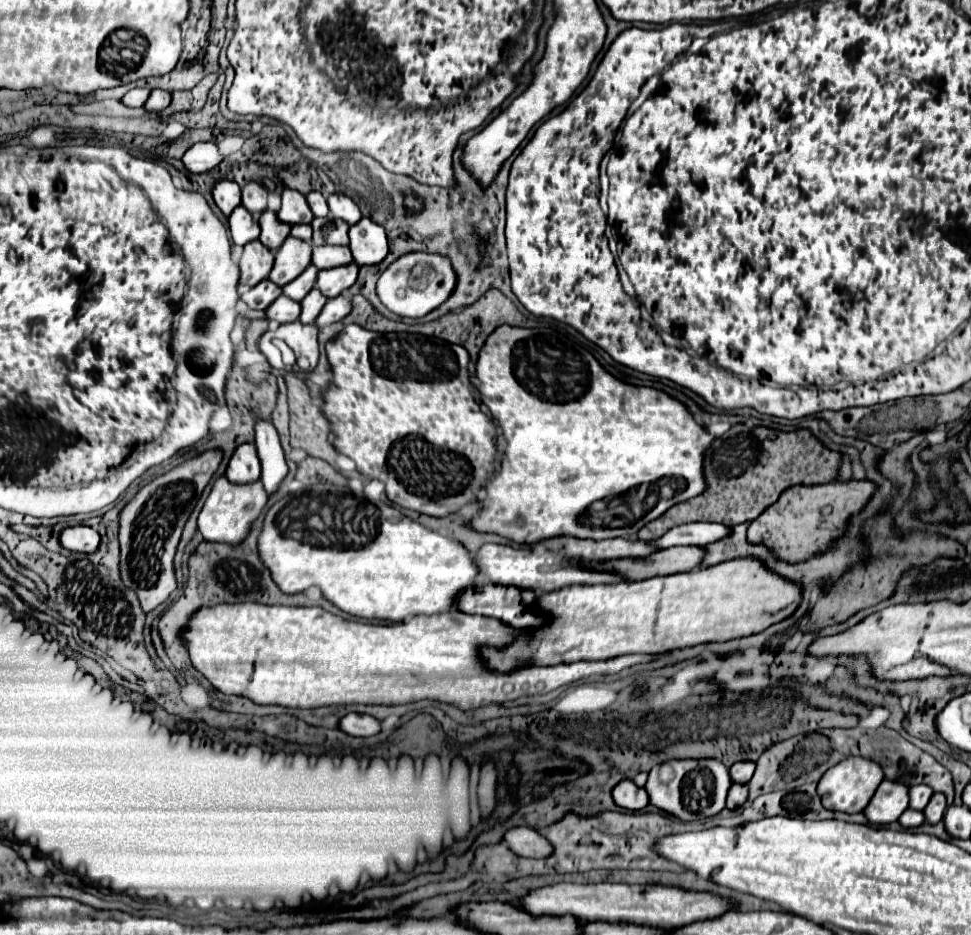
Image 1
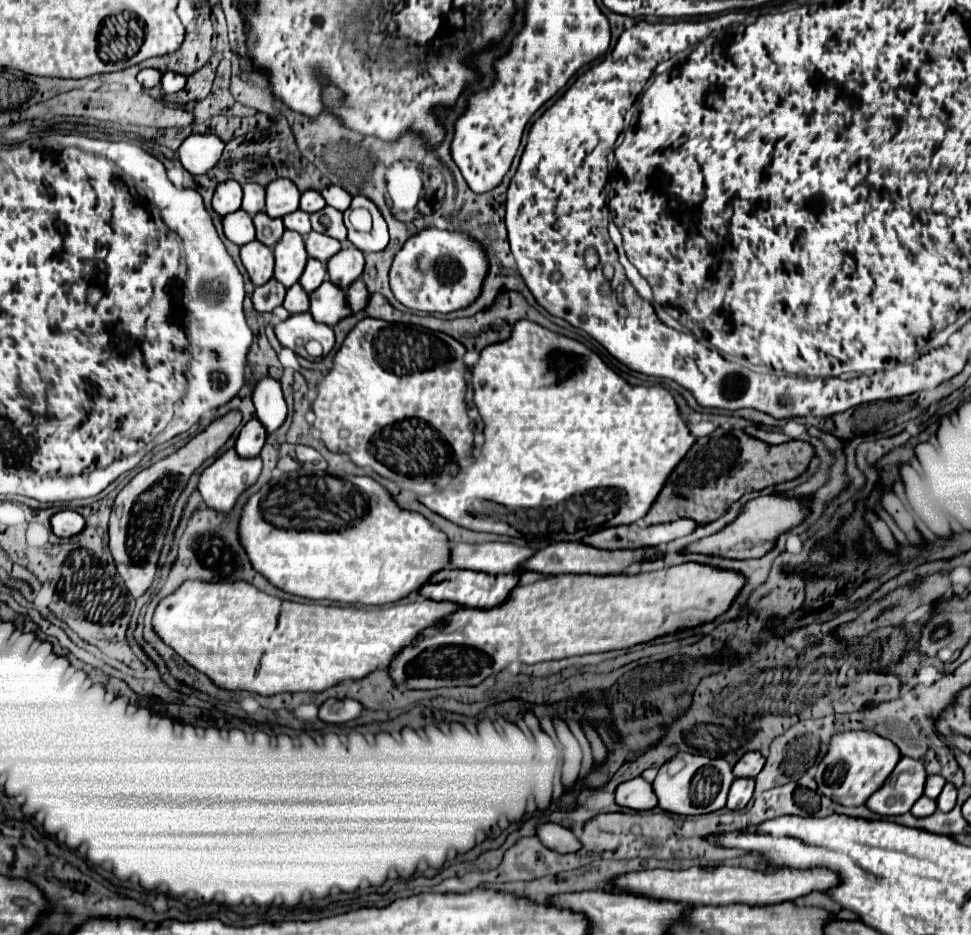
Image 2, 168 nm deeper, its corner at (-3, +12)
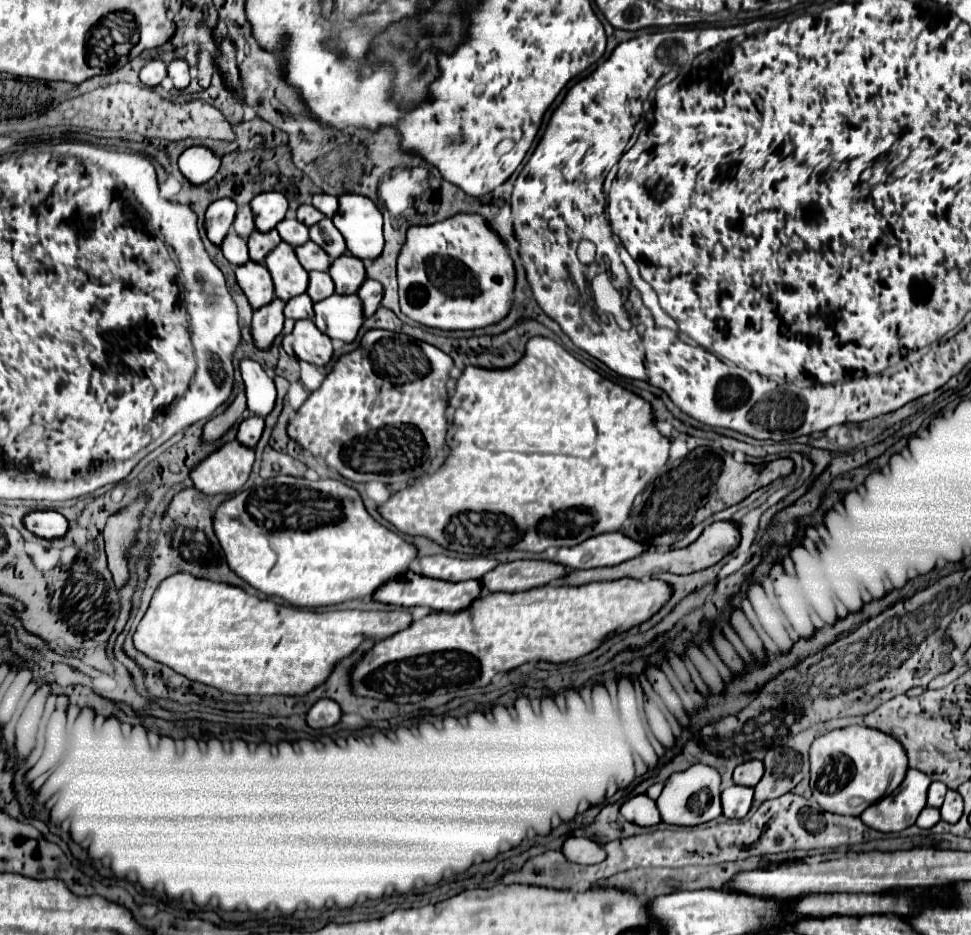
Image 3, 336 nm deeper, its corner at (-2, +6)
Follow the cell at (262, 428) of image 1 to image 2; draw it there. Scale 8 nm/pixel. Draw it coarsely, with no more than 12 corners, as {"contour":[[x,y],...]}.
{"contour":[[262,378],[254,388],[256,418],[268,432],[286,418],[278,380]]}

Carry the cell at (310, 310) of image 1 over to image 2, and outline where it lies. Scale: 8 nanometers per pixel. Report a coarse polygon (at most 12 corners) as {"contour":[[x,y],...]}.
{"contour":[[326,280],[310,294],[316,322],[336,326],[350,316],[346,292]]}

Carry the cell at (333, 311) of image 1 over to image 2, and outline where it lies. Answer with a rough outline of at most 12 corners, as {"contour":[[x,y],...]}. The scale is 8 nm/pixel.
{"contour":[[362,278],[348,288],[348,304],[354,312],[368,306],[370,292]]}

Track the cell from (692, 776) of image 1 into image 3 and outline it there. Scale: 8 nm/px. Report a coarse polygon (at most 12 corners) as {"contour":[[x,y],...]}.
{"contour":[[693,764],[657,798],[661,820],[697,826],[721,816],[721,776]]}

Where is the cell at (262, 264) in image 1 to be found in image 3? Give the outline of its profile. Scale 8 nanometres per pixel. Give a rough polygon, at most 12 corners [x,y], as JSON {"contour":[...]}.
{"contour":[[249,260],[235,268],[251,308],[273,300],[265,264]]}

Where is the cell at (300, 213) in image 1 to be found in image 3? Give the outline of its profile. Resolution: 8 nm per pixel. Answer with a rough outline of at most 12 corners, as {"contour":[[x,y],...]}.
{"contour":[[263,192],[251,200],[255,226],[273,230],[287,214],[281,192]]}

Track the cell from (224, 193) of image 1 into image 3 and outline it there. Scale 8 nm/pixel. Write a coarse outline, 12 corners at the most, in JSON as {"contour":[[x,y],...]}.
{"contour":[[215,200],[207,208],[205,228],[219,246],[235,220],[233,200]]}

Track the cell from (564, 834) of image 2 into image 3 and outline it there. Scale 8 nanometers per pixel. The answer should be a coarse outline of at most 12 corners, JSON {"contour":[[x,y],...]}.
{"contour":[[585,836],[565,838],[561,852],[575,864],[599,864],[603,848]]}

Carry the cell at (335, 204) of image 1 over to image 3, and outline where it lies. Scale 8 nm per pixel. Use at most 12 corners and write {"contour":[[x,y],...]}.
{"contour":[[315,194],[313,206],[327,218],[339,210],[339,198]]}

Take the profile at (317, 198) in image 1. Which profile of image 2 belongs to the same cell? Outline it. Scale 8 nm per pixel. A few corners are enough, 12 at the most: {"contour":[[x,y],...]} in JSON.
{"contour":[[306,190],[300,198],[300,210],[320,212],[326,202],[316,190]]}

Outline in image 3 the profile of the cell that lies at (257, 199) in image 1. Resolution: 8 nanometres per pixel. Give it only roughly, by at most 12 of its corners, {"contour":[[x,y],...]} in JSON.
{"contour":[[251,206],[237,210],[233,230],[249,238],[255,230]]}

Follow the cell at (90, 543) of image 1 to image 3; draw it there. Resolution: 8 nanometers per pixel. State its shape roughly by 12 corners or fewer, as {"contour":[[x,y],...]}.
{"contour":[[53,510],[31,512],[25,526],[41,538],[63,538],[67,518]]}

